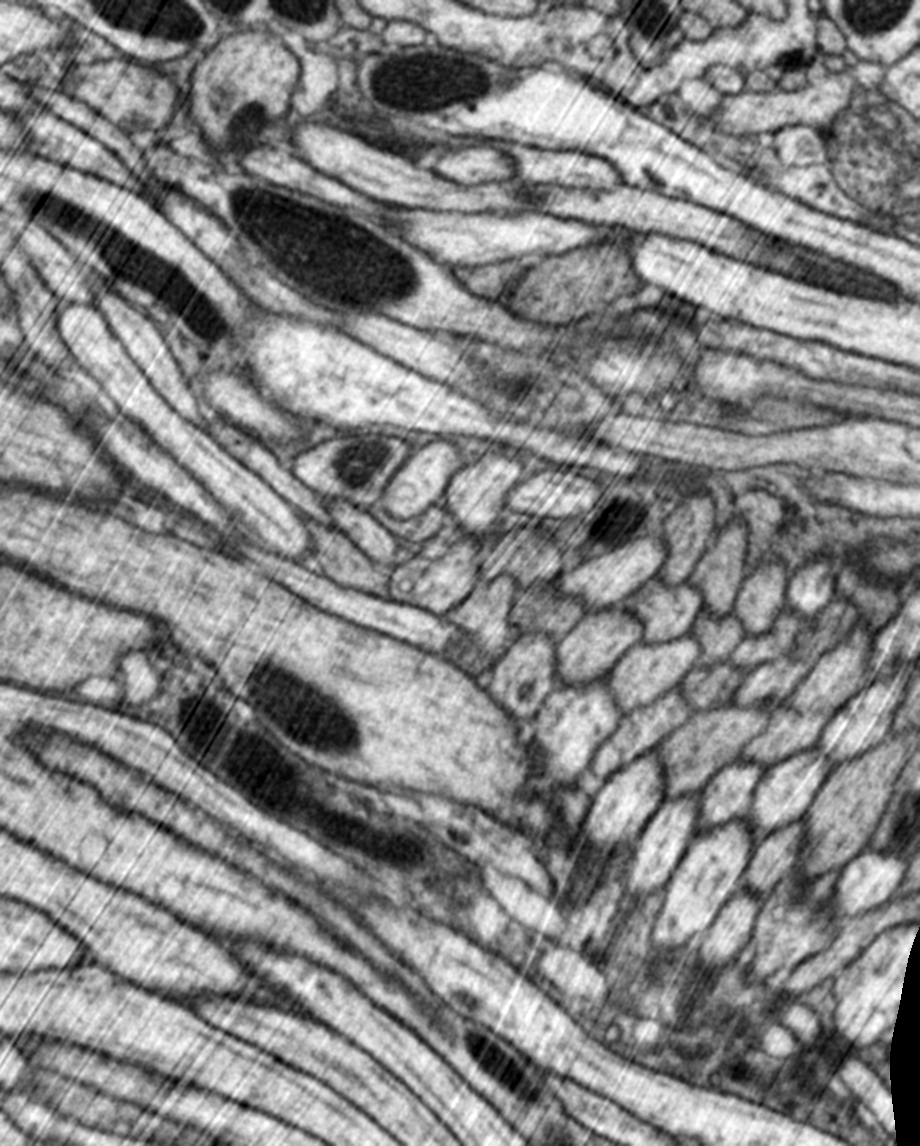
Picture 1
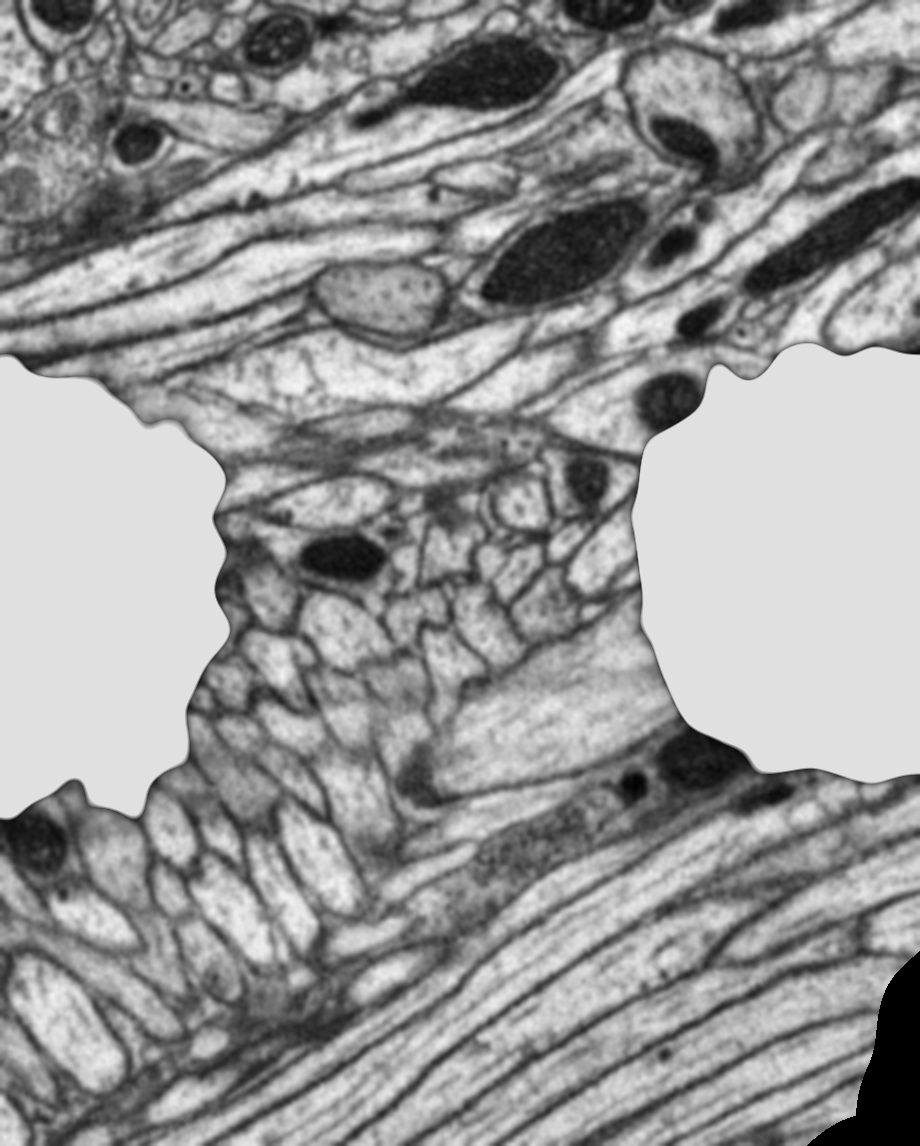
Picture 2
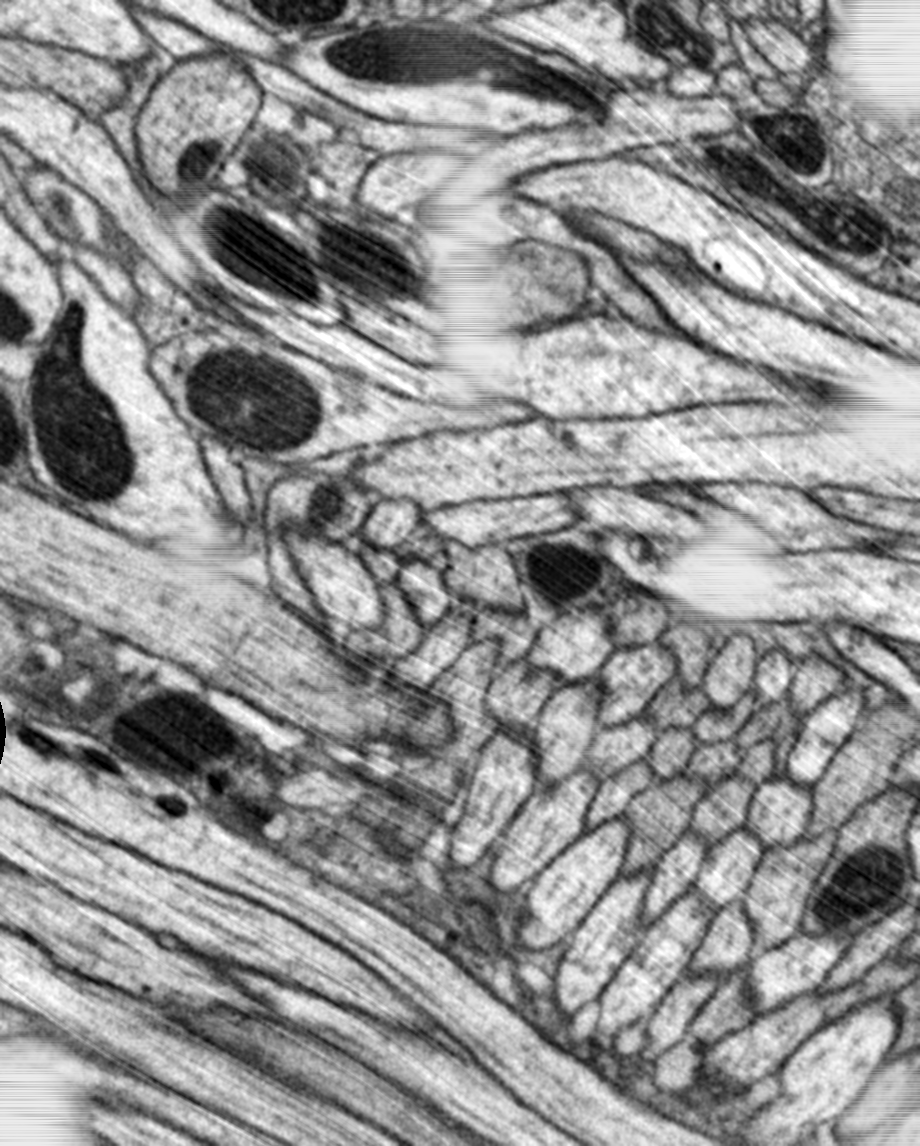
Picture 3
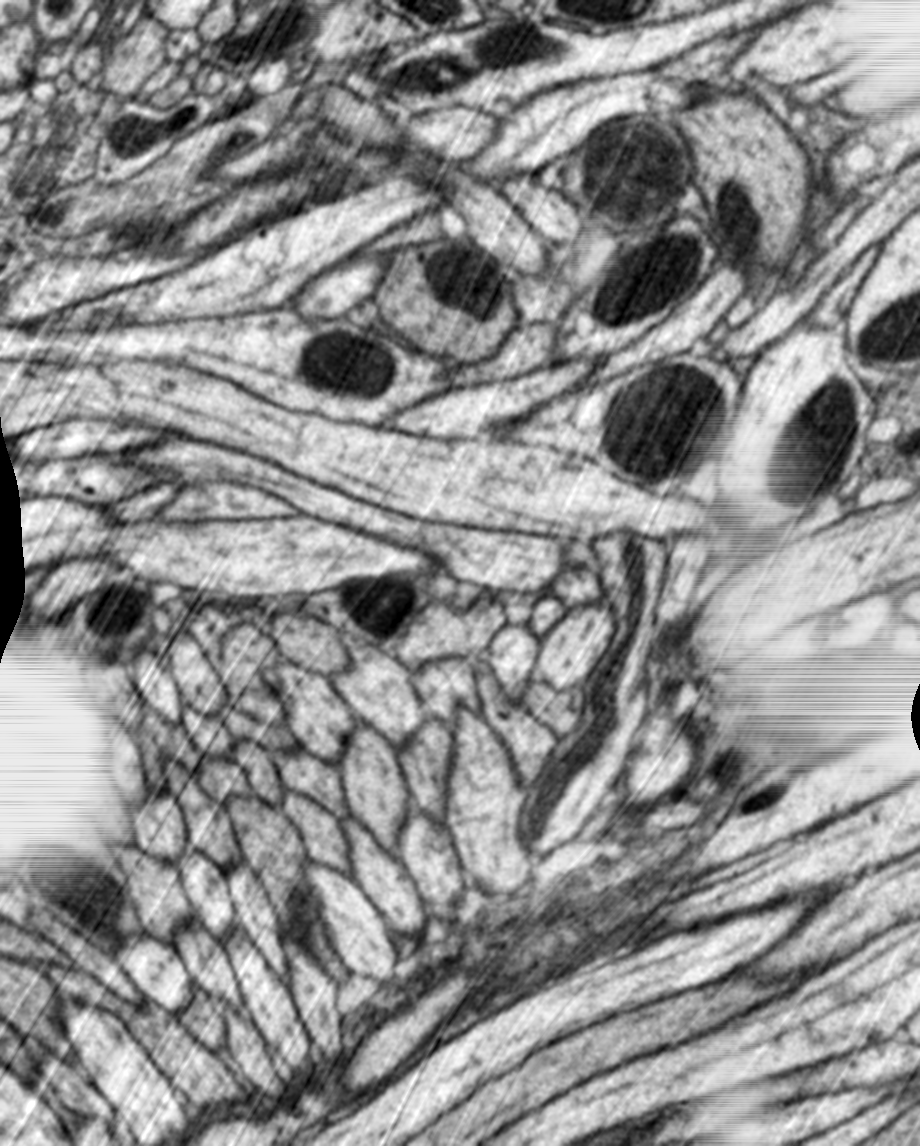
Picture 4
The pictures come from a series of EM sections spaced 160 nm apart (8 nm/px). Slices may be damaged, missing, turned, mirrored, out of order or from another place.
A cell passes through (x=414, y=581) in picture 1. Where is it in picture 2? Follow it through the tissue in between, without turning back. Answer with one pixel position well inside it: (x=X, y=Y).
(x=483, y=624)

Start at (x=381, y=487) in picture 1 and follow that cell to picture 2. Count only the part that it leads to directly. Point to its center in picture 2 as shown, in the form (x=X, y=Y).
(x=588, y=483)

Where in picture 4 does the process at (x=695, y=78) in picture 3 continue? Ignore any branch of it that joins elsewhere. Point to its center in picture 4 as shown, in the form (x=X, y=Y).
(x=270, y=77)

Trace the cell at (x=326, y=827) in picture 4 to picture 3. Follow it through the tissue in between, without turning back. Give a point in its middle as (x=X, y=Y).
(x=614, y=794)

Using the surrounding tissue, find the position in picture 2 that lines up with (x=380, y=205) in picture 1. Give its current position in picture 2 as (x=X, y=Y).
(x=529, y=197)

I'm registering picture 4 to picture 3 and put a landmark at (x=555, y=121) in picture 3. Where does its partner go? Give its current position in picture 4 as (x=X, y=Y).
(x=382, y=116)

